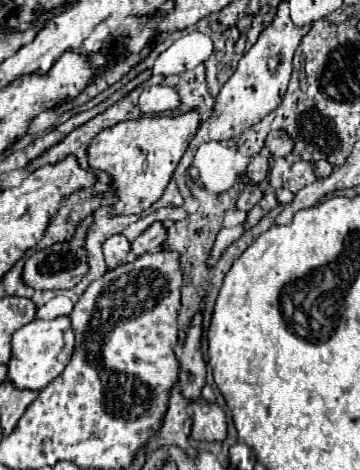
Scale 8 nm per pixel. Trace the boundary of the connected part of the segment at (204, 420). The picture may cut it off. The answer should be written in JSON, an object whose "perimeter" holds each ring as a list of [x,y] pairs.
{"perimeter":[[[205,399],[195,401],[191,437],[195,441],[223,441],[227,437],[227,417],[223,409]]]}

